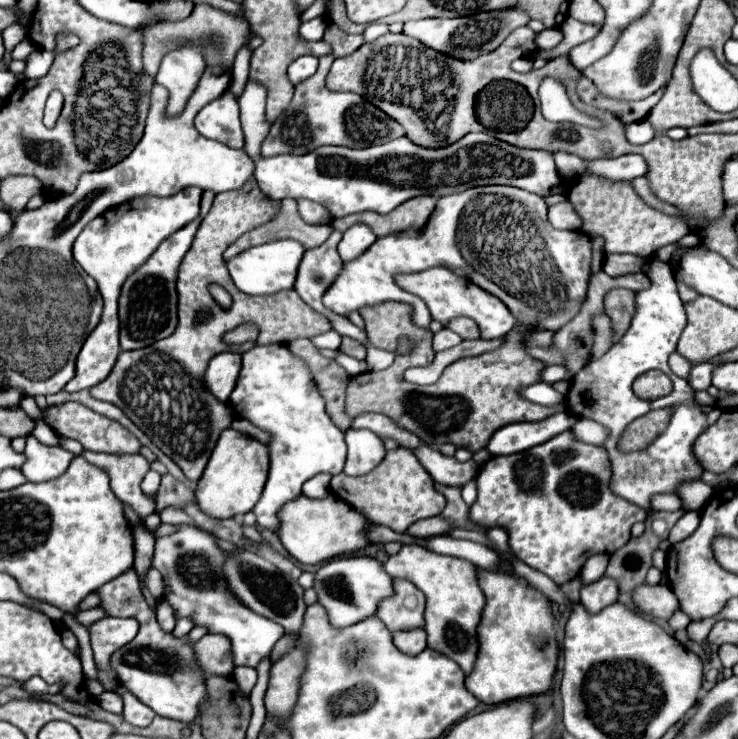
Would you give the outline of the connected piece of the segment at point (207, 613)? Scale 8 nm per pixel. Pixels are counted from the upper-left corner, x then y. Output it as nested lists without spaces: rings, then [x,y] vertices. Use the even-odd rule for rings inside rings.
[[[180,524],[174,534],[156,540],[152,568],[164,576],[166,588],[162,598],[172,606],[176,620],[190,618],[194,626],[204,626],[210,634],[228,636],[234,666],[256,666],[264,656],[270,656],[272,646],[284,634],[284,628],[266,616],[244,608],[244,604],[228,592],[228,584],[224,584],[222,574],[224,560],[226,552],[210,532],[190,524]]]

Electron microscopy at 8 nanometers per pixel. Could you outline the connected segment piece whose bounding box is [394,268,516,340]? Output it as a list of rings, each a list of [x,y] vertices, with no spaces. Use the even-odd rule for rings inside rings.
[[[430,268],[424,272],[416,272],[416,274],[396,274],[394,280],[402,290],[414,292],[418,298],[422,298],[426,302],[432,318],[442,322],[442,326],[446,326],[446,322],[456,318],[456,316],[468,316],[478,324],[480,338],[486,338],[486,340],[500,338],[516,326],[514,316],[510,314],[508,308],[504,308],[504,304],[496,296],[486,292],[486,296],[482,298],[482,292],[484,292],[482,288],[478,288],[476,284],[470,284],[468,280],[452,274],[450,270]]]

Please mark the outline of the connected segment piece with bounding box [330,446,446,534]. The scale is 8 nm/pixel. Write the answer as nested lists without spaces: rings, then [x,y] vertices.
[[[402,446],[388,452],[382,464],[374,468],[370,474],[358,476],[358,478],[338,474],[332,478],[332,482],[334,482],[334,488],[330,490],[338,498],[342,496],[348,504],[356,506],[356,510],[362,512],[370,522],[388,526],[400,534],[404,534],[406,528],[418,520],[438,516],[446,506],[446,500],[440,492],[436,492],[430,474],[420,466],[412,450]]]

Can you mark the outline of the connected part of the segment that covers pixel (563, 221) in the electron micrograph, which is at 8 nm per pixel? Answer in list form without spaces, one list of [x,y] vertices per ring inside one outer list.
[[[568,200],[550,206],[548,220],[554,228],[560,228],[560,230],[580,230],[580,226],[582,226],[580,216],[574,212],[574,208]]]

